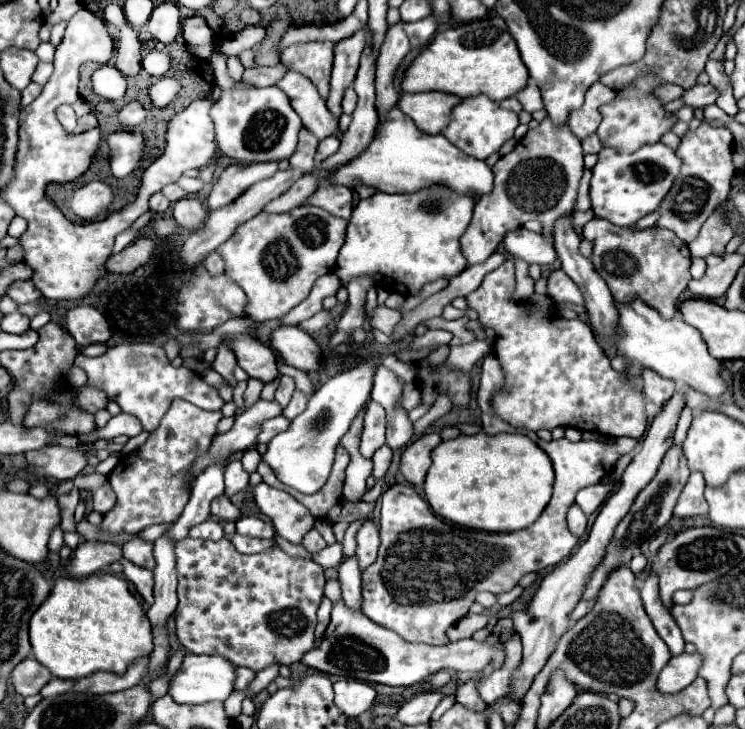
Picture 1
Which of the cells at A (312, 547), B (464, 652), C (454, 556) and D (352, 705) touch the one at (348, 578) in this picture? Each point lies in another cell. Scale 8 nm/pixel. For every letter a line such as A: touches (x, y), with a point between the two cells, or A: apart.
A: apart
B: touches (348, 607)
C: touches (361, 591)
D: apart

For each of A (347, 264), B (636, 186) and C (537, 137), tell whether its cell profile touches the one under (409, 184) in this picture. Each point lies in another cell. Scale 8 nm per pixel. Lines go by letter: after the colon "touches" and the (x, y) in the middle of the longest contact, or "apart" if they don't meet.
A: touches (428, 186)
B: apart
C: touches (492, 184)

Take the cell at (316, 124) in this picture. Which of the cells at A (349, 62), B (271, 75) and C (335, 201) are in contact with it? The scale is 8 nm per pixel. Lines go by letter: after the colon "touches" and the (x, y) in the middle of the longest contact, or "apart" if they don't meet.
A: touches (330, 110)
B: touches (283, 77)
C: apart

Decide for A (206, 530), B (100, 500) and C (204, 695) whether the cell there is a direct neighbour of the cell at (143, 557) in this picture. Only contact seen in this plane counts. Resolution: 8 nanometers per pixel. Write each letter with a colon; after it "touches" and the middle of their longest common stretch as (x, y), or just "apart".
A: apart
B: apart
C: apart

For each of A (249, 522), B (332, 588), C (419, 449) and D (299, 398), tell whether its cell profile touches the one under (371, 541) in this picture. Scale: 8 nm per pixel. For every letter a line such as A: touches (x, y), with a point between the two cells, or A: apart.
A: apart
B: apart
C: apart
D: apart

